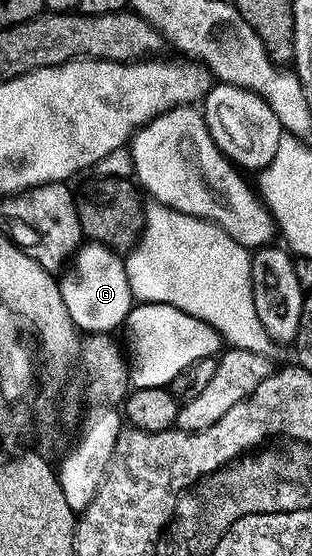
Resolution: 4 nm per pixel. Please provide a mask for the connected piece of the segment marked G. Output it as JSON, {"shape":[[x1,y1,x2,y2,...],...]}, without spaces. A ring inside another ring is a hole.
{"shape":[[85,242,74,256,76,263,76,275,68,275,59,280,62,301,66,301,66,309,74,321,77,329,84,333,112,333,123,328,124,319,134,306,134,296,130,289,128,274,124,268,125,260,121,258,112,248,101,243]]}

